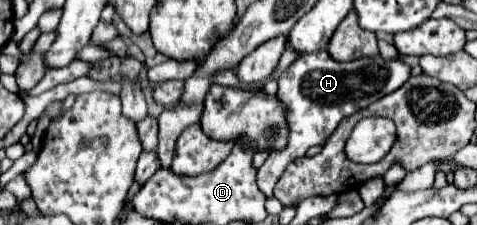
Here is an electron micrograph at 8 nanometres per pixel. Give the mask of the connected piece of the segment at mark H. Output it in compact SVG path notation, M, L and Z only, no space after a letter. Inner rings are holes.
M318 50L318 52L296 58L292 62L292 66L288 70L284 70L278 80L278 86L280 86L278 98L286 104L286 110L288 110L286 118L288 118L288 126L290 126L290 136L288 136L290 142L284 150L272 152L266 158L266 162L258 168L258 176L256 176L258 188L270 198L278 178L282 176L282 172L286 170L286 166L292 160L302 158L310 146L324 144L328 140L328 136L338 128L338 124L346 116L370 106L374 100L380 100L386 94L394 92L408 78L410 78L408 66L404 66L398 60L396 62L384 60L382 56L358 58L358 60L350 60L350 62L336 62L330 58L330 54L326 50Z

